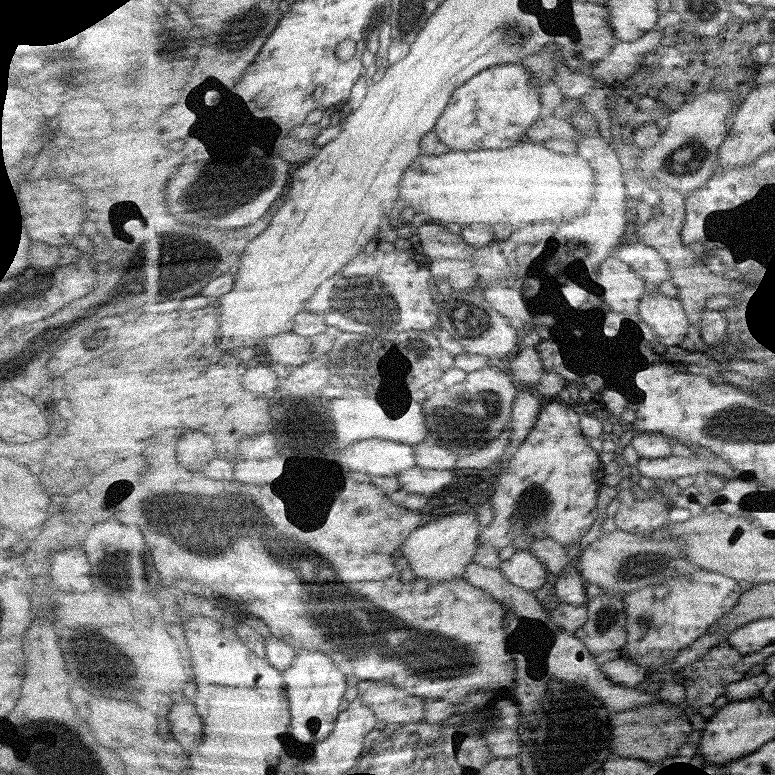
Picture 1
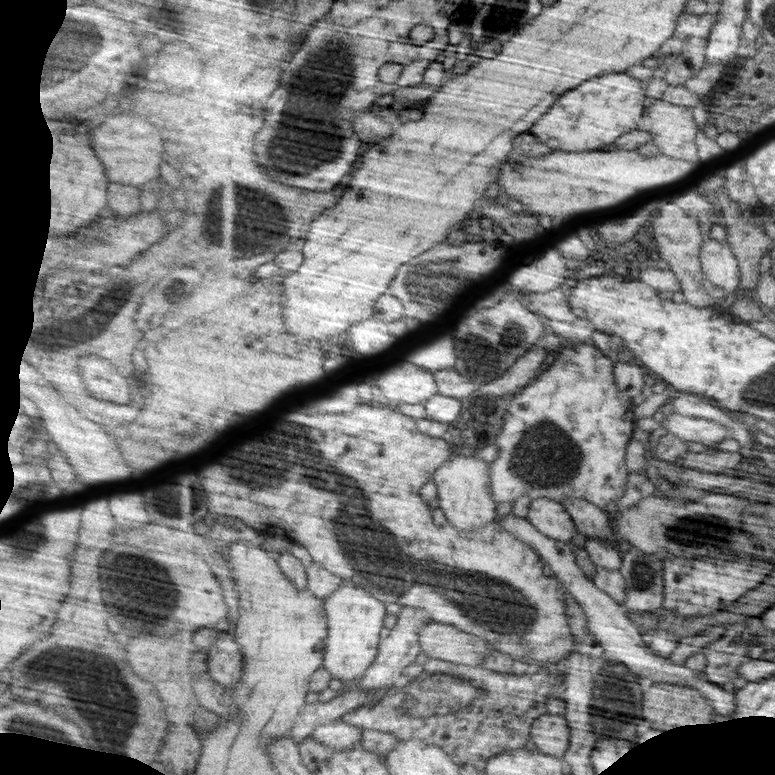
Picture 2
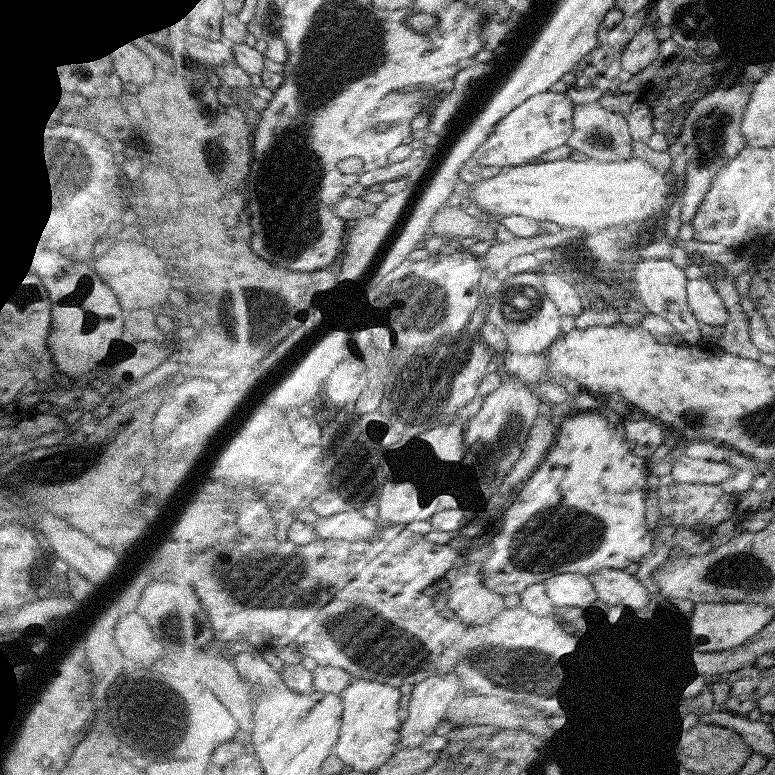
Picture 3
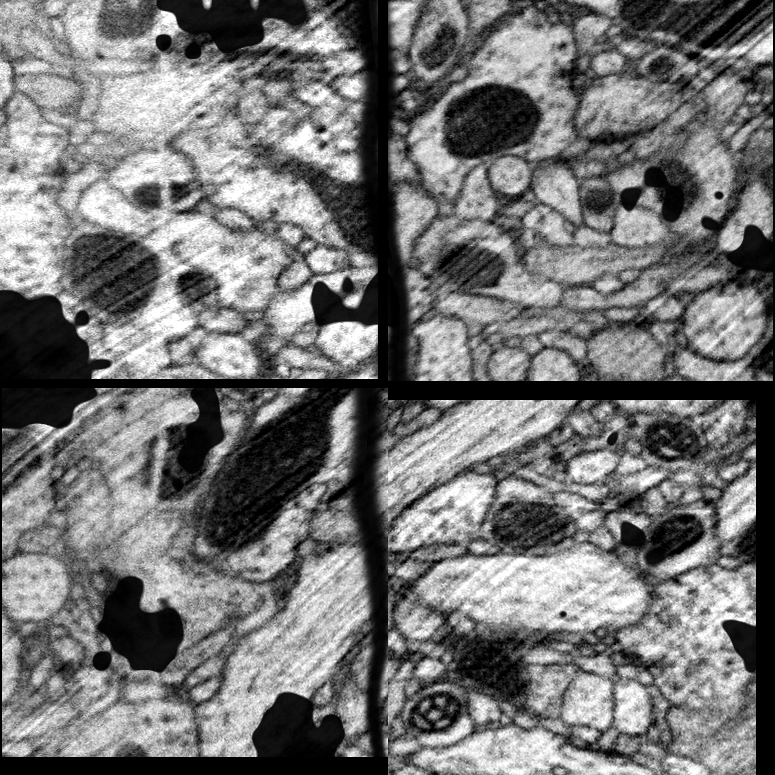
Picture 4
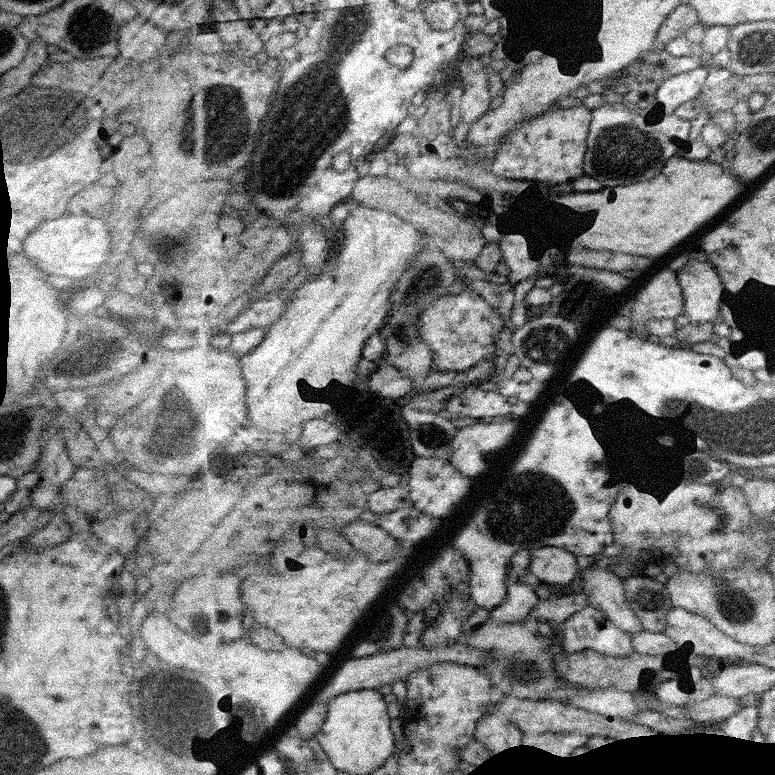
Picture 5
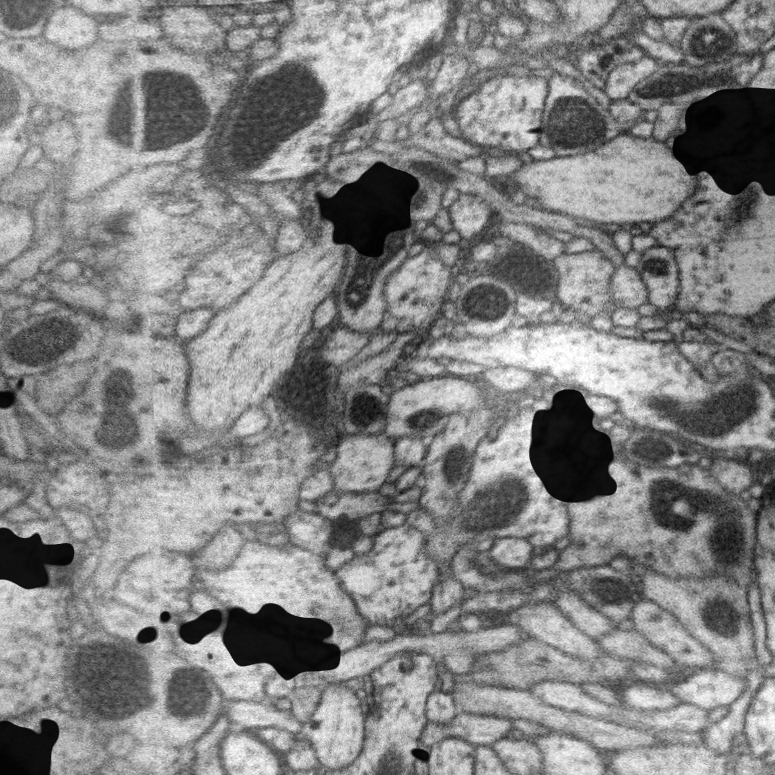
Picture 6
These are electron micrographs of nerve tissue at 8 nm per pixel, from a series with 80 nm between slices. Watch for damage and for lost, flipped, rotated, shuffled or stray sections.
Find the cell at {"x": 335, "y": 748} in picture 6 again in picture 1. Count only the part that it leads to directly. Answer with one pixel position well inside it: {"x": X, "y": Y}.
{"x": 316, "y": 689}

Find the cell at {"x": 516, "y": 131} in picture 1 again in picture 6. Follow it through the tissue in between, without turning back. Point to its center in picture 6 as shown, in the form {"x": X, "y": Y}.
{"x": 509, "y": 113}

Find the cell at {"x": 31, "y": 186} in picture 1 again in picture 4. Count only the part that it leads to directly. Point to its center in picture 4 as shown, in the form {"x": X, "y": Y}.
{"x": 29, "y": 587}

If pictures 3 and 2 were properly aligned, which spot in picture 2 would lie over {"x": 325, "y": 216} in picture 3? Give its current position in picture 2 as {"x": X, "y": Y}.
{"x": 350, "y": 128}

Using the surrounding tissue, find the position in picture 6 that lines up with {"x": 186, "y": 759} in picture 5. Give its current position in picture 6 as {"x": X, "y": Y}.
{"x": 117, "y": 717}

